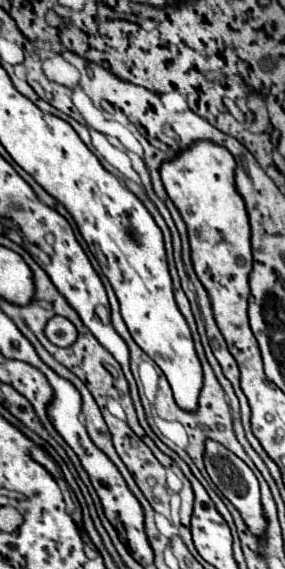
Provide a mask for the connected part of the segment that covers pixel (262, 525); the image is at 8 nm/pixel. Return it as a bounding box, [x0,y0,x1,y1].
[204,449,266,537]

